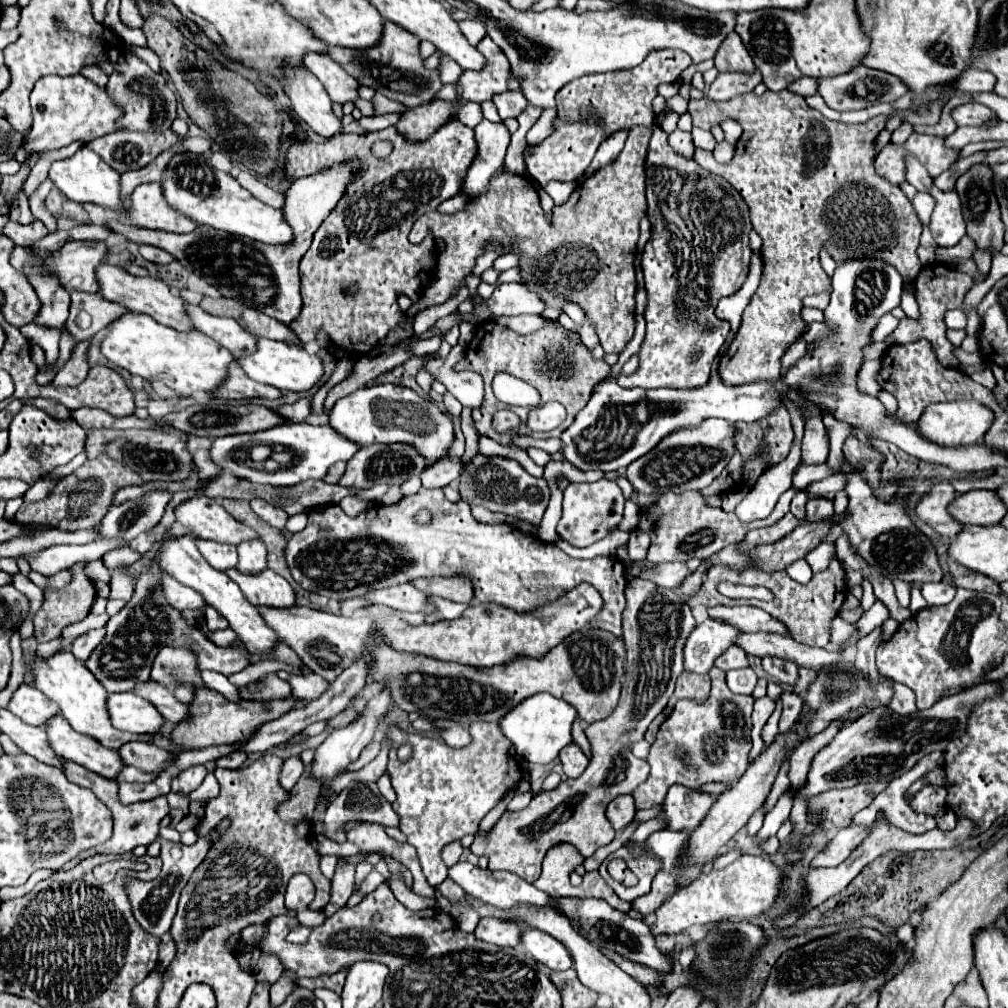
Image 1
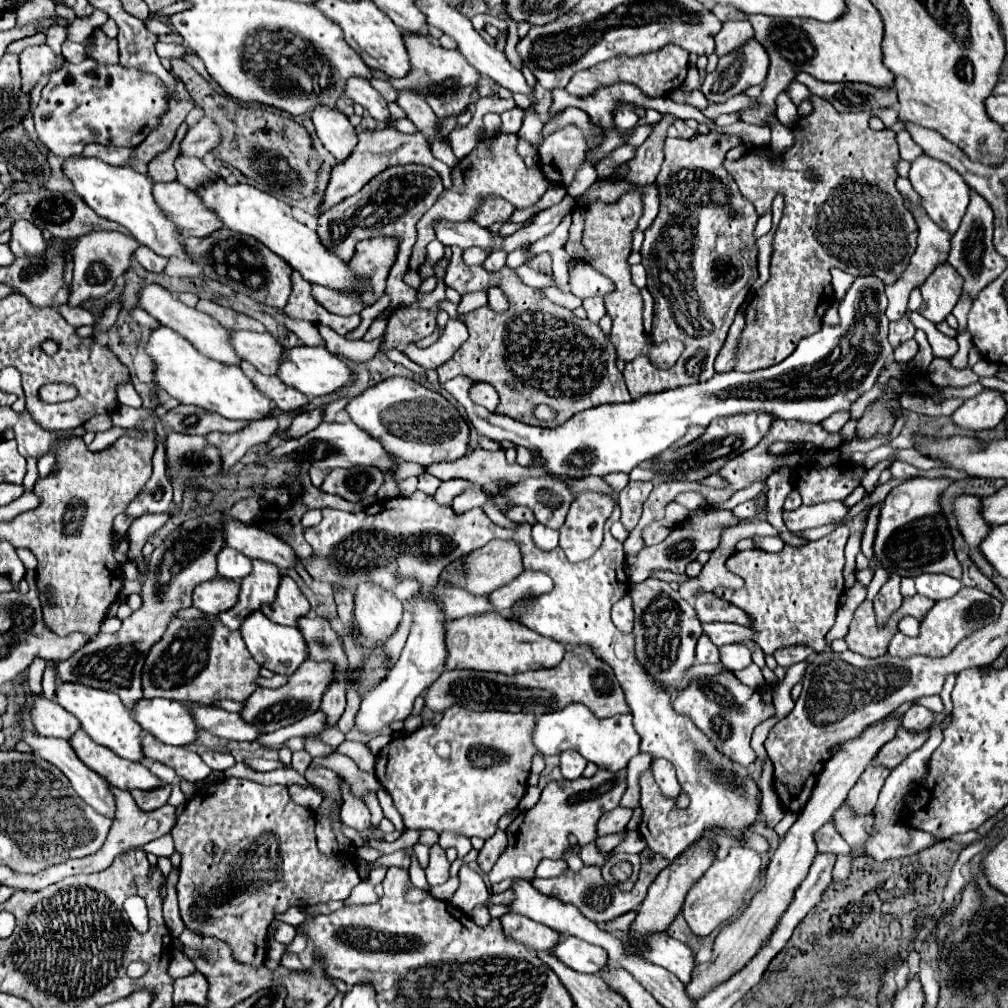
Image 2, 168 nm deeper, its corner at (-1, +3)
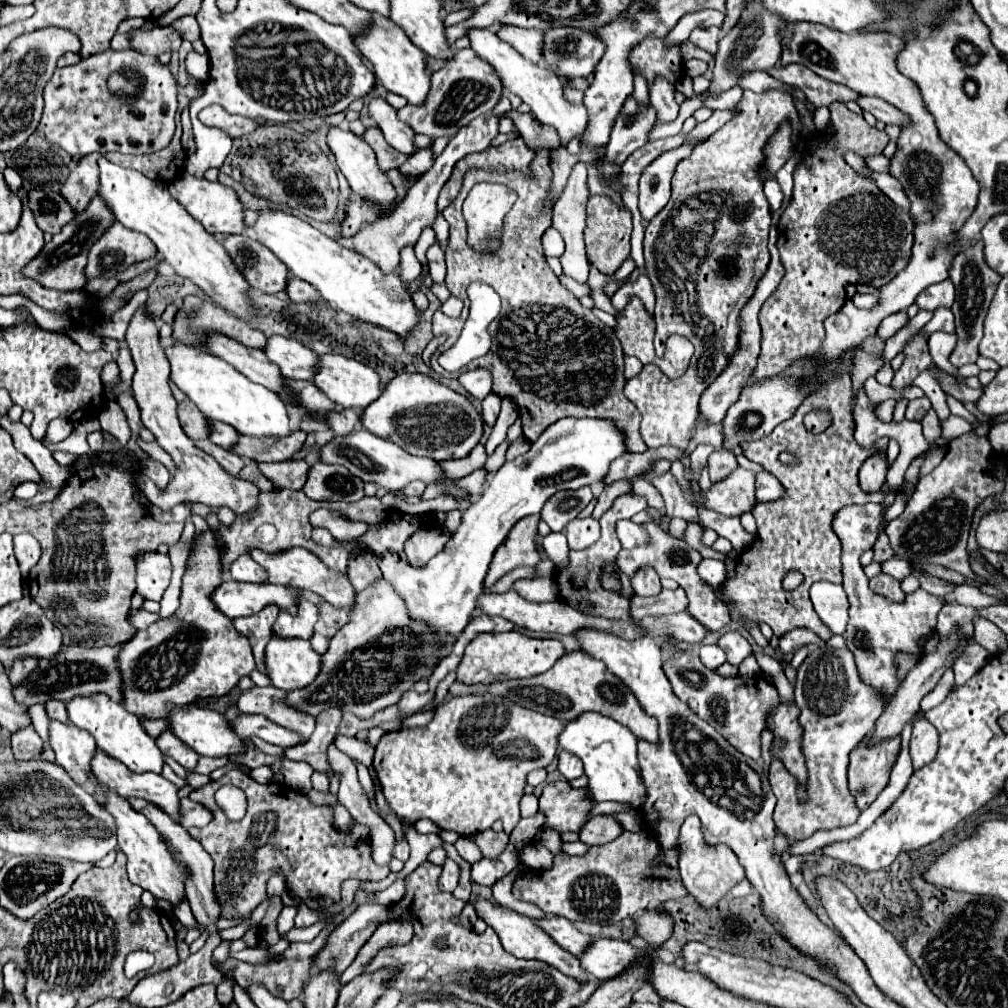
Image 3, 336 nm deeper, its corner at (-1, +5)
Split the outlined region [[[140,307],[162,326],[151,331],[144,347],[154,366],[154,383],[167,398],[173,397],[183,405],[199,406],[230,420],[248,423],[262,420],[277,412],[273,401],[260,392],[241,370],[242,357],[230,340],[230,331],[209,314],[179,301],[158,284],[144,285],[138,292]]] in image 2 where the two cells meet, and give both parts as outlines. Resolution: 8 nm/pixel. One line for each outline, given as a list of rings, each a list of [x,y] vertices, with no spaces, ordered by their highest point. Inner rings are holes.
[[[158,284],[144,285],[143,289],[138,292],[138,301],[140,307],[146,310],[153,318],[159,321],[162,326],[171,328],[177,334],[187,339],[198,352],[202,352],[207,358],[217,360],[227,365],[240,366],[242,357],[237,354],[233,343],[230,340],[230,331],[223,328],[217,320],[211,318],[209,314],[200,312],[200,310],[191,308],[179,301],[167,289],[158,286]]]
[[[161,326],[150,333],[144,352],[154,366],[154,383],[161,393],[164,394],[164,390],[167,392],[167,398],[173,397],[183,405],[199,406],[223,418],[248,423],[276,414],[277,409],[273,401],[255,387],[240,366],[227,365],[207,358],[171,328]]]

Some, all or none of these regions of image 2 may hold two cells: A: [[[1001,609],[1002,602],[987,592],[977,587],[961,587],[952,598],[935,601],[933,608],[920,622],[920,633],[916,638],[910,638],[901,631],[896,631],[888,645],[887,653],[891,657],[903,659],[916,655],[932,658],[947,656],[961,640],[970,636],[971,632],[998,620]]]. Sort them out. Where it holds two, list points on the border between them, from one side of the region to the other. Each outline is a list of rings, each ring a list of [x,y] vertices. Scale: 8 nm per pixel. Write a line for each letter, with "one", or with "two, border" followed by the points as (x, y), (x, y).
A: one

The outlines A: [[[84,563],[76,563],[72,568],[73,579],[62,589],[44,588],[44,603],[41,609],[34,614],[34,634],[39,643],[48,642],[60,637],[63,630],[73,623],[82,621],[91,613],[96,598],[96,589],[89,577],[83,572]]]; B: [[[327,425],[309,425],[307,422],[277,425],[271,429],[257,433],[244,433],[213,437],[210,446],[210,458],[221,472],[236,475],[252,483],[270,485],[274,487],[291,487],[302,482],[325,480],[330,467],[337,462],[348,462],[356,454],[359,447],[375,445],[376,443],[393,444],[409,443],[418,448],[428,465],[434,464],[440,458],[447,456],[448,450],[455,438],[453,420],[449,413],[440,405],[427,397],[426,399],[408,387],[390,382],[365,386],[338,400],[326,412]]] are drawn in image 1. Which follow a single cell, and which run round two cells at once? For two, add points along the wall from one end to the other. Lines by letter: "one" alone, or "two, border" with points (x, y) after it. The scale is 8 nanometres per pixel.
A: one
B: two, border (327, 425), (343, 436), (359, 446)

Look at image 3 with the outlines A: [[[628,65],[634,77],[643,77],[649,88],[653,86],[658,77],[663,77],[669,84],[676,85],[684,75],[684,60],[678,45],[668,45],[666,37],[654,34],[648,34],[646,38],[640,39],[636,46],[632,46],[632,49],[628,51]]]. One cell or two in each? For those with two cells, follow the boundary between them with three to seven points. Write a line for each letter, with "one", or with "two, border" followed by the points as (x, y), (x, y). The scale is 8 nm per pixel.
A: one

